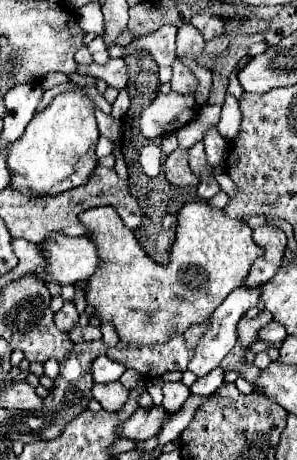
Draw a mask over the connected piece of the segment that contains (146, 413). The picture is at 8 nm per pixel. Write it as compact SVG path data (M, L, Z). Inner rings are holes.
M150 406L150 408L138 408L122 426L120 434L124 438L132 438L136 442L144 442L148 438L154 438L160 432L162 420L166 412L162 406Z

